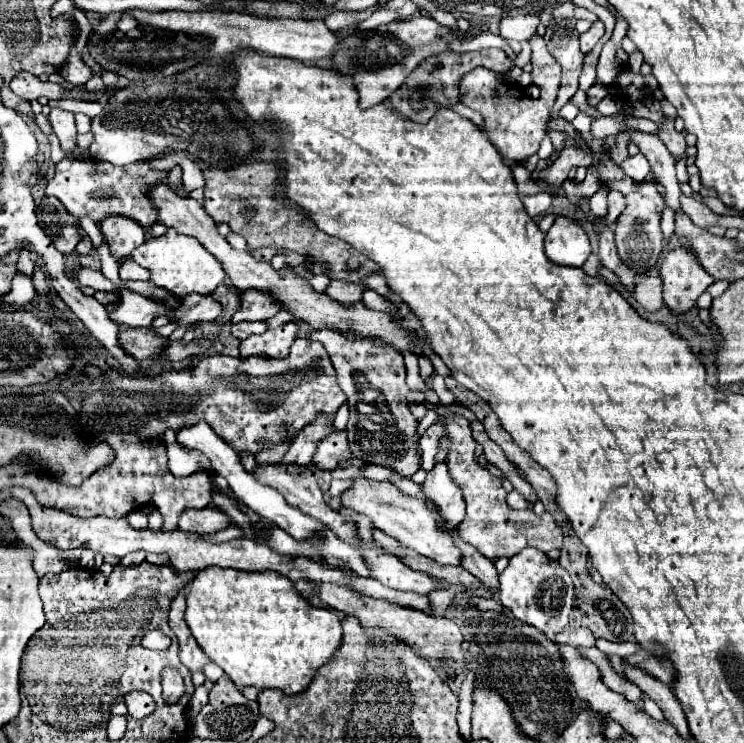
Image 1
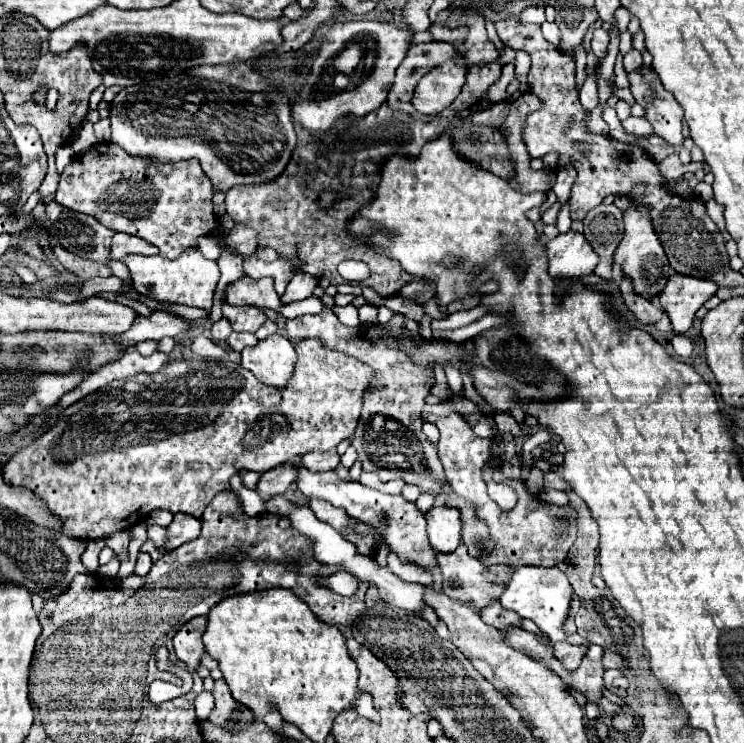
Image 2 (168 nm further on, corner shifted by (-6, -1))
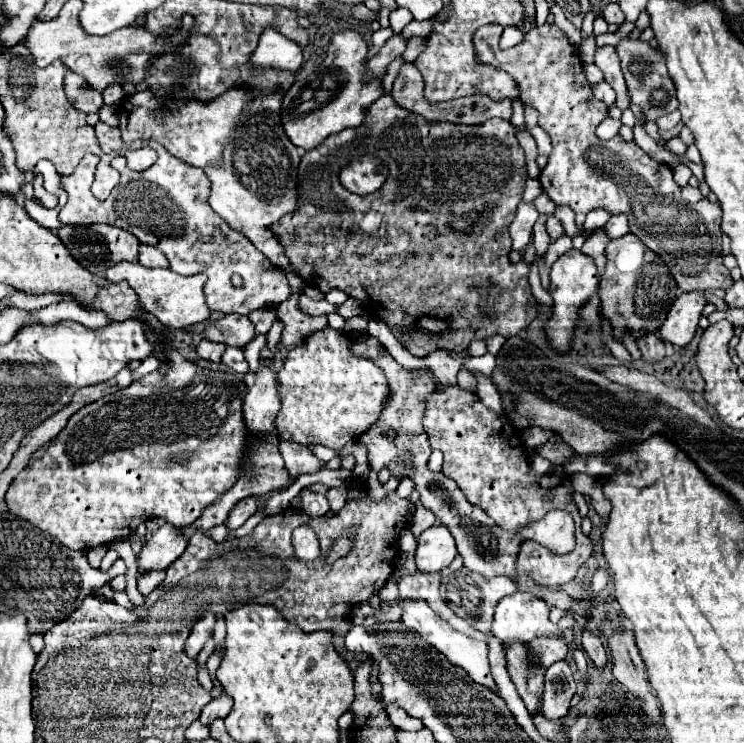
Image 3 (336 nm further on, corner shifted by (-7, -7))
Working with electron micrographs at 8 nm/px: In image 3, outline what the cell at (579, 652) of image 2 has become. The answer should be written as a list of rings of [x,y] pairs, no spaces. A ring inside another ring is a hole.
[[[558,661],[546,669],[544,675],[544,717],[562,719],[570,709],[570,699],[576,693],[576,681],[566,661]]]

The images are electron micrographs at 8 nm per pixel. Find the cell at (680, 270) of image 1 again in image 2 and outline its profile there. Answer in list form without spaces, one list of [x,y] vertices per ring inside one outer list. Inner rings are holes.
[[[671,275],[659,299],[663,309],[669,313],[673,329],[677,333],[685,333],[691,327],[697,309],[713,297],[717,289],[719,287],[713,281],[693,279],[691,275]]]

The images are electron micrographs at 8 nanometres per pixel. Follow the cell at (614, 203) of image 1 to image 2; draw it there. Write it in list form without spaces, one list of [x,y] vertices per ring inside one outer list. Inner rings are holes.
[[[615,203],[597,205],[586,214],[583,225],[583,234],[599,255],[595,273],[609,281],[613,271],[613,253],[624,233],[623,211]],[[608,235],[611,237],[607,237]]]

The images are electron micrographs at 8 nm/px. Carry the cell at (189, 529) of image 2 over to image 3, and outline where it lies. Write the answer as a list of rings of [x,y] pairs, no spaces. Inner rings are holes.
[[[170,523],[162,525],[152,537],[144,543],[138,555],[138,573],[144,575],[148,571],[164,571],[168,569],[186,549],[188,539],[178,533],[178,529]]]

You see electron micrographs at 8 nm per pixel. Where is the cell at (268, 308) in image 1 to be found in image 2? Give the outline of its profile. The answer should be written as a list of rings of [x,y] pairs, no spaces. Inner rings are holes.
[[[225,303],[223,317],[227,317],[231,321],[233,331],[249,331],[249,333],[255,333],[267,321],[267,315],[263,313],[263,309],[259,309],[255,305],[235,307],[235,305]]]

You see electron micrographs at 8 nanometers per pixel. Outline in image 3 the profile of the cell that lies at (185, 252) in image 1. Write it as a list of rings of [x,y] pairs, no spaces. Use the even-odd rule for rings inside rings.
[[[122,261],[118,265],[112,265],[106,271],[106,279],[110,283],[126,281],[138,293],[142,307],[168,329],[188,329],[210,317],[210,309],[206,307],[204,293],[202,293],[202,287],[206,283],[204,273],[198,273],[192,277],[182,277],[182,275],[174,273],[172,269],[150,269],[140,263]]]

